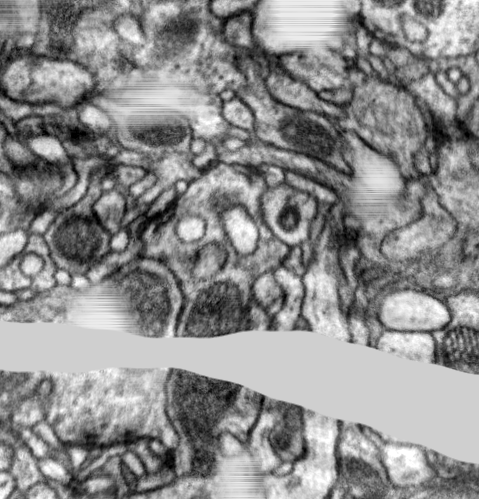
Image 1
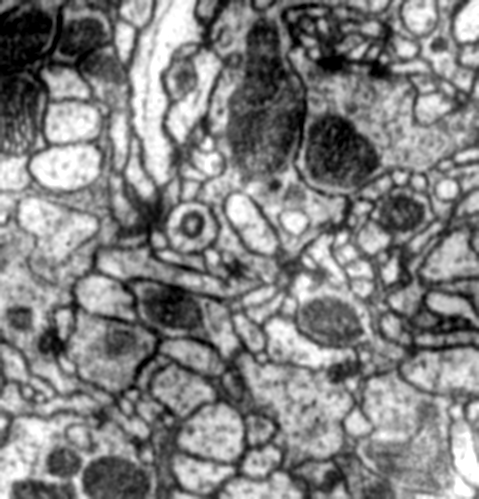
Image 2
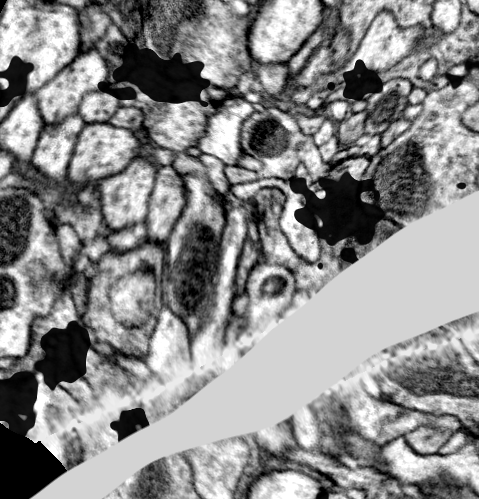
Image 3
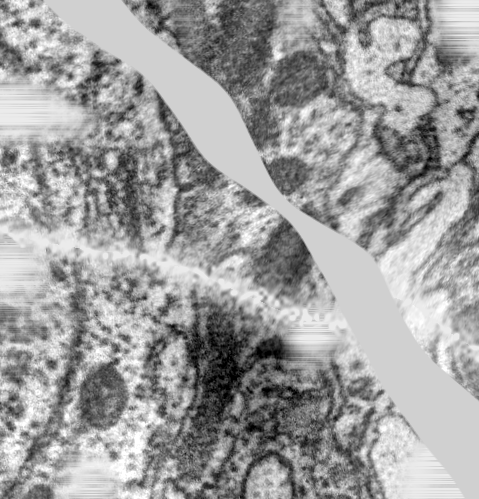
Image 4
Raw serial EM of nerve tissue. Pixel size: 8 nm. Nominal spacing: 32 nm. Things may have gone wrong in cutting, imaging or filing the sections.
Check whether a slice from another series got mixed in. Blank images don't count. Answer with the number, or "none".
4

